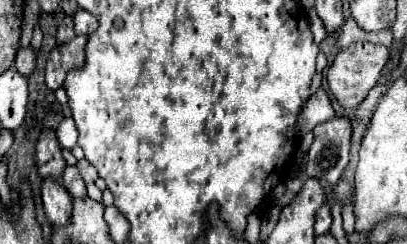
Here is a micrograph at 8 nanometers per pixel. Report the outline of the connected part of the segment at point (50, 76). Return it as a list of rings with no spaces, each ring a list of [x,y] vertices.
[[[75,36],[69,44],[57,46],[51,52],[51,58],[47,64],[47,74],[45,74],[45,82],[51,90],[61,88],[65,82],[65,76],[71,70],[81,68],[81,64],[85,62],[85,48],[87,48],[87,38]]]

